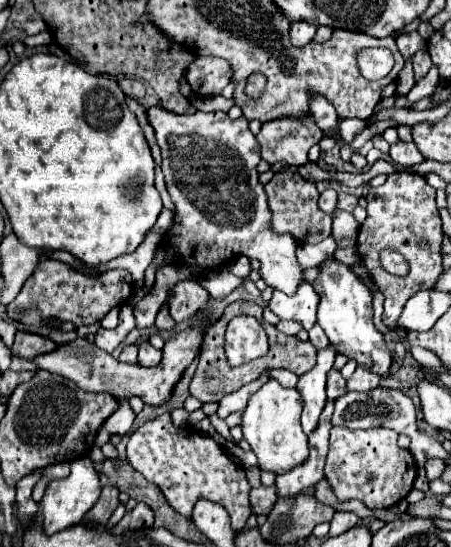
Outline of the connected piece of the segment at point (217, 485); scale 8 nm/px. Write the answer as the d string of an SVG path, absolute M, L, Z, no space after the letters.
M169 413L139 427L127 443L127 461L143 473L151 483L159 485L169 505L185 517L191 517L191 509L197 499L209 499L221 503L231 515L231 527L235 531L243 529L249 511L249 491L251 485L245 477L245 469L227 455L227 451L209 435L199 431L189 431L191 425L175 427Z

